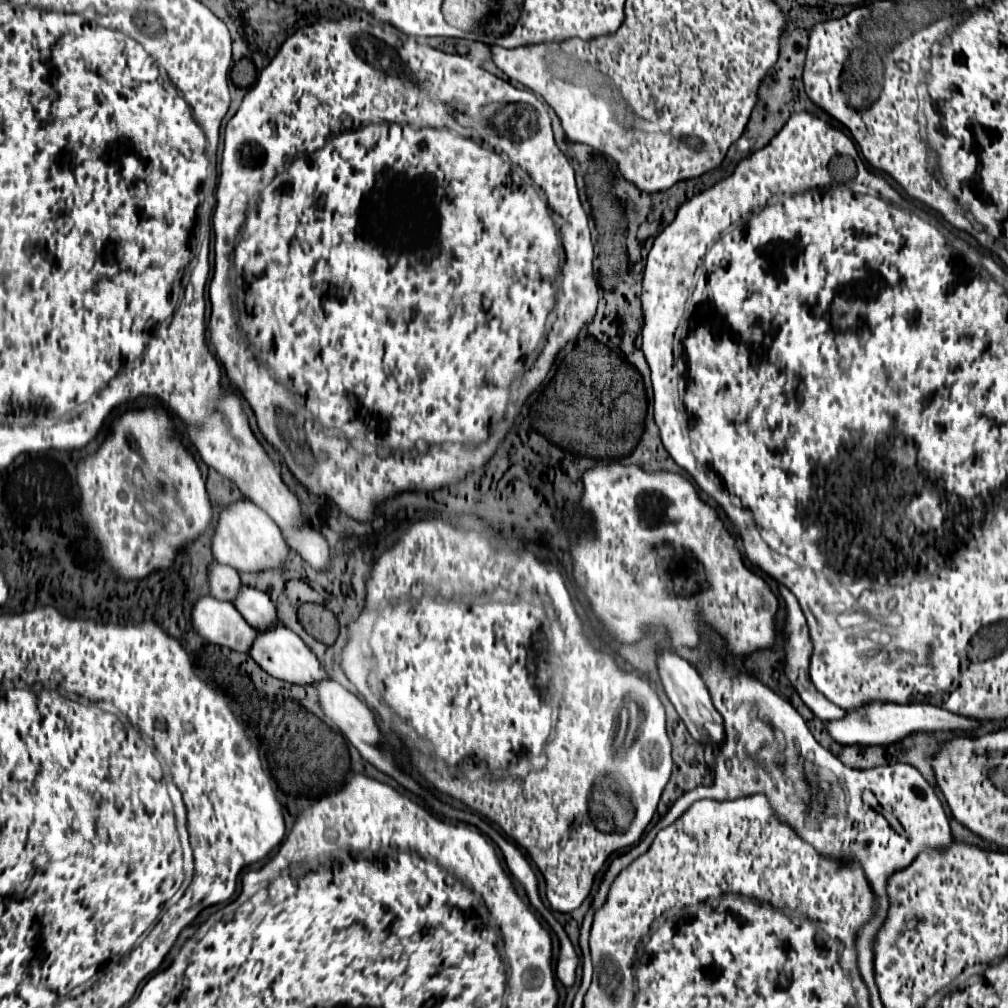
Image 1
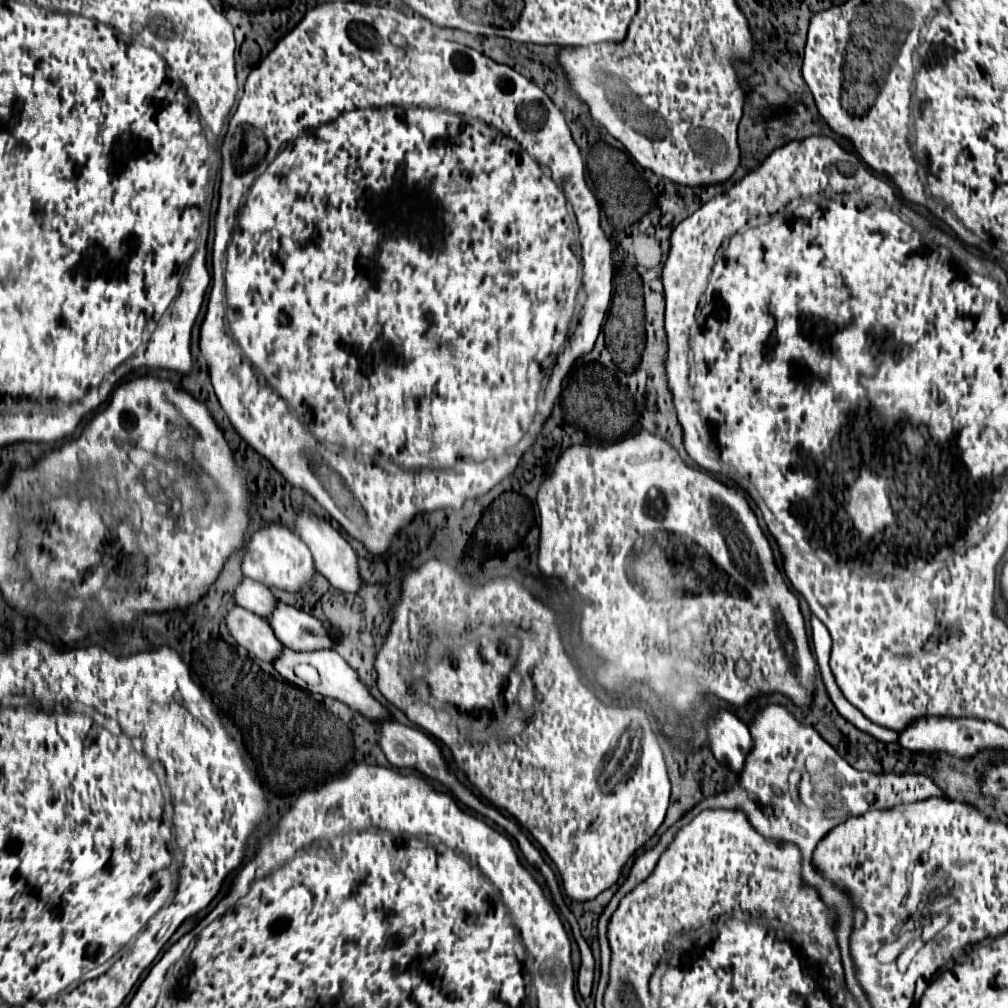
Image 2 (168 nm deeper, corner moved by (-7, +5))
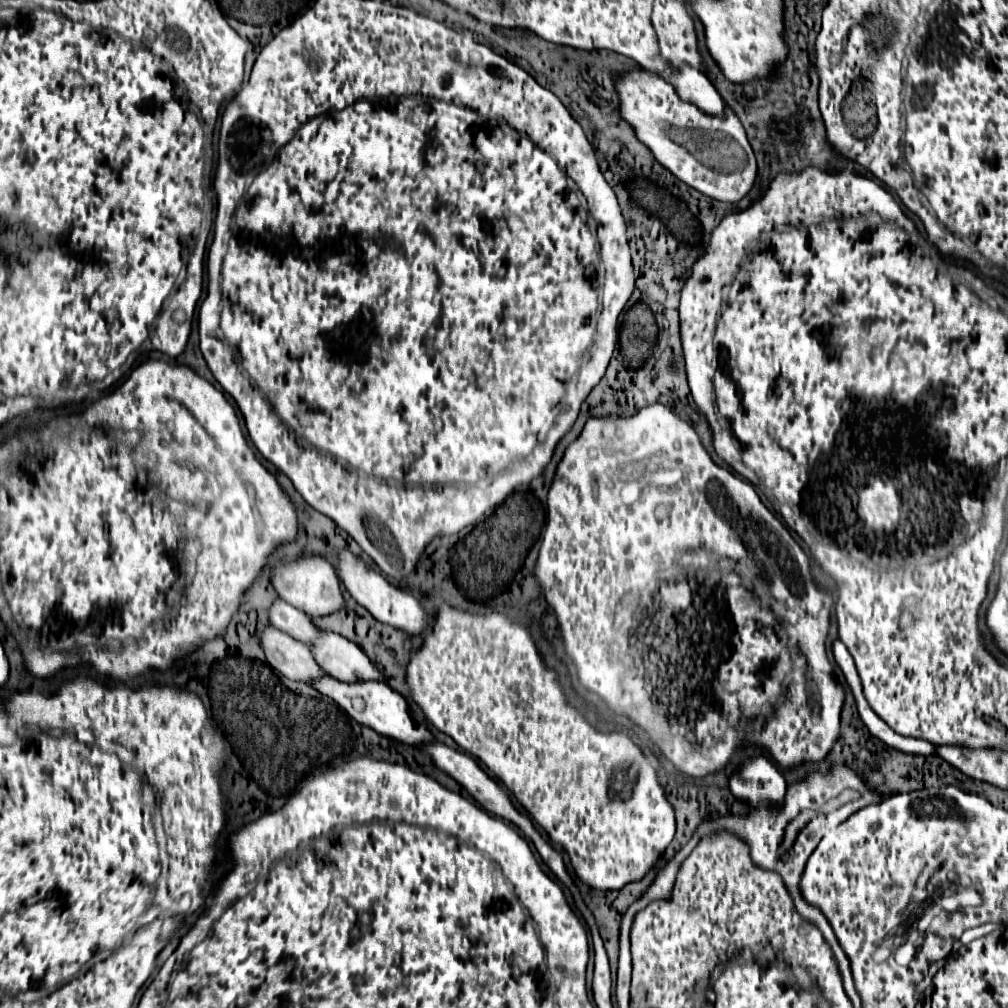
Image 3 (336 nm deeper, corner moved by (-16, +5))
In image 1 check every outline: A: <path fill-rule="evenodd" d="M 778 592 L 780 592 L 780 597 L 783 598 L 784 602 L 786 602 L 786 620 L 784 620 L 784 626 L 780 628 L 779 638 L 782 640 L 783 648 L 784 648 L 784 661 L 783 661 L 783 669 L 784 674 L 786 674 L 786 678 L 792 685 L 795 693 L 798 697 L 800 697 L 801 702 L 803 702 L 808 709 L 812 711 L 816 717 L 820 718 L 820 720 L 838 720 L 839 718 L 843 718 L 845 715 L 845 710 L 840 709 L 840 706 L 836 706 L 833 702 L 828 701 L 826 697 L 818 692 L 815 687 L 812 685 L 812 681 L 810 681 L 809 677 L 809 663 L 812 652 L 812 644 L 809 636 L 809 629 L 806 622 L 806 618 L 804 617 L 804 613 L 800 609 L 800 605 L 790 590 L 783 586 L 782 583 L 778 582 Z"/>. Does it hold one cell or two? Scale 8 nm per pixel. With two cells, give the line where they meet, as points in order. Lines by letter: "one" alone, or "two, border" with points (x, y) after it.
A: one

